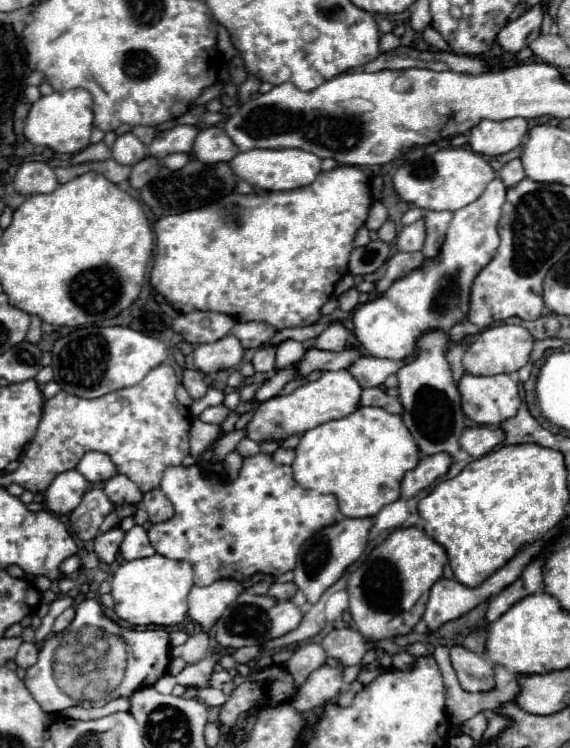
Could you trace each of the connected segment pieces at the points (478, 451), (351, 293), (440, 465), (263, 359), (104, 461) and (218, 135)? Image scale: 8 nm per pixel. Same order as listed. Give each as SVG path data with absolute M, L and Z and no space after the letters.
M477 426L463 432L463 450L473 458L481 458L505 440L505 432L499 426Z
M351 288L351 290L347 290L345 294L339 296L339 308L343 312L351 312L357 306L359 306L359 292L357 292L357 288Z
M427 456L427 458L423 458L415 470L405 474L403 484L401 484L401 498L409 500L415 494L419 494L419 490L433 486L441 476L447 474L449 466L451 466L449 456Z
M263 346L253 356L253 368L255 372L273 372L275 370L275 348Z
M87 452L77 464L77 472L81 472L89 482L105 482L117 474L117 466L103 452Z
M217 126L203 128L197 134L191 150L191 156L203 164L229 162L231 156L235 154L237 154L235 144L231 144L231 138L223 132L223 128L217 128Z

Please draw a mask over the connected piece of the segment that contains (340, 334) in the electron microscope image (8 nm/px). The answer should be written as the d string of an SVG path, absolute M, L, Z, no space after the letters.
M331 322L319 336L315 348L319 350L331 350L331 352L341 352L345 350L349 340L349 330L343 326L343 322Z

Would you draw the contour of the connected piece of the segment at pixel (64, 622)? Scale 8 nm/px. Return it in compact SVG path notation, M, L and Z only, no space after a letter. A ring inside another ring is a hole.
M67 608L67 610L55 620L55 624L53 624L53 632L55 632L55 634L61 634L61 632L71 624L73 616L75 616L75 608Z

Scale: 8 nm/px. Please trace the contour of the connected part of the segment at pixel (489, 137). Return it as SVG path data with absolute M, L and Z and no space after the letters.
M511 118L503 122L481 120L469 134L469 146L483 156L501 156L517 148L527 134L525 118Z

